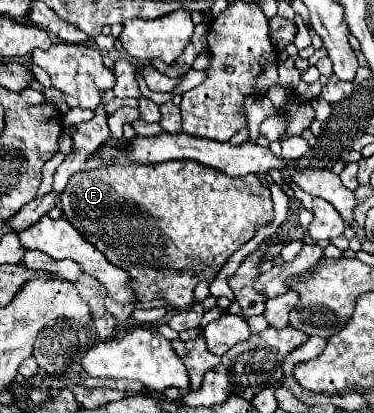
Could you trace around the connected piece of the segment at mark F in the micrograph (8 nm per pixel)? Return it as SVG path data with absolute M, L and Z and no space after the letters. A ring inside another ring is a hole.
M171 160L165 164L147 166L107 166L77 172L69 178L69 184L59 198L63 216L75 226L75 230L79 230L87 242L99 248L111 264L131 274L131 286L141 302L163 298L179 310L191 304L193 288L199 280L211 280L227 258L253 236L255 228L273 218L271 192L255 174L231 178L193 160Z

